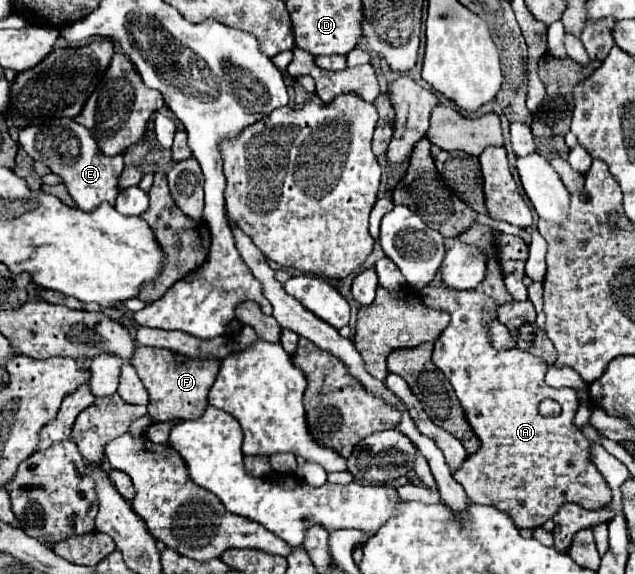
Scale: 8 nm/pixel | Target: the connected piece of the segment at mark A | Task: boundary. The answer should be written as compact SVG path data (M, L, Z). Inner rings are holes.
M427 286L421 290L423 302L429 308L447 310L451 314L449 326L443 330L439 340L435 342L433 350L433 364L449 378L451 386L455 388L457 398L461 400L461 406L467 414L467 420L473 428L473 432L481 440L479 452L471 454L465 464L455 470L453 478L465 488L469 500L473 504L491 504L503 512L507 512L517 528L537 528L543 526L549 518L553 518L561 504L573 502L579 504L585 510L599 510L605 508L611 500L611 488L605 484L605 478L601 472L597 472L597 466L589 460L589 440L581 430L573 426L573 416L579 406L577 392L573 388L551 388L545 384L545 372L547 362L539 360L537 356L511 348L511 350L495 350L485 332L483 324L483 308L495 310L497 304L491 296L477 292L477 290L451 290L447 286ZM551 398L561 404L559 416L541 416L539 404L541 400Z

